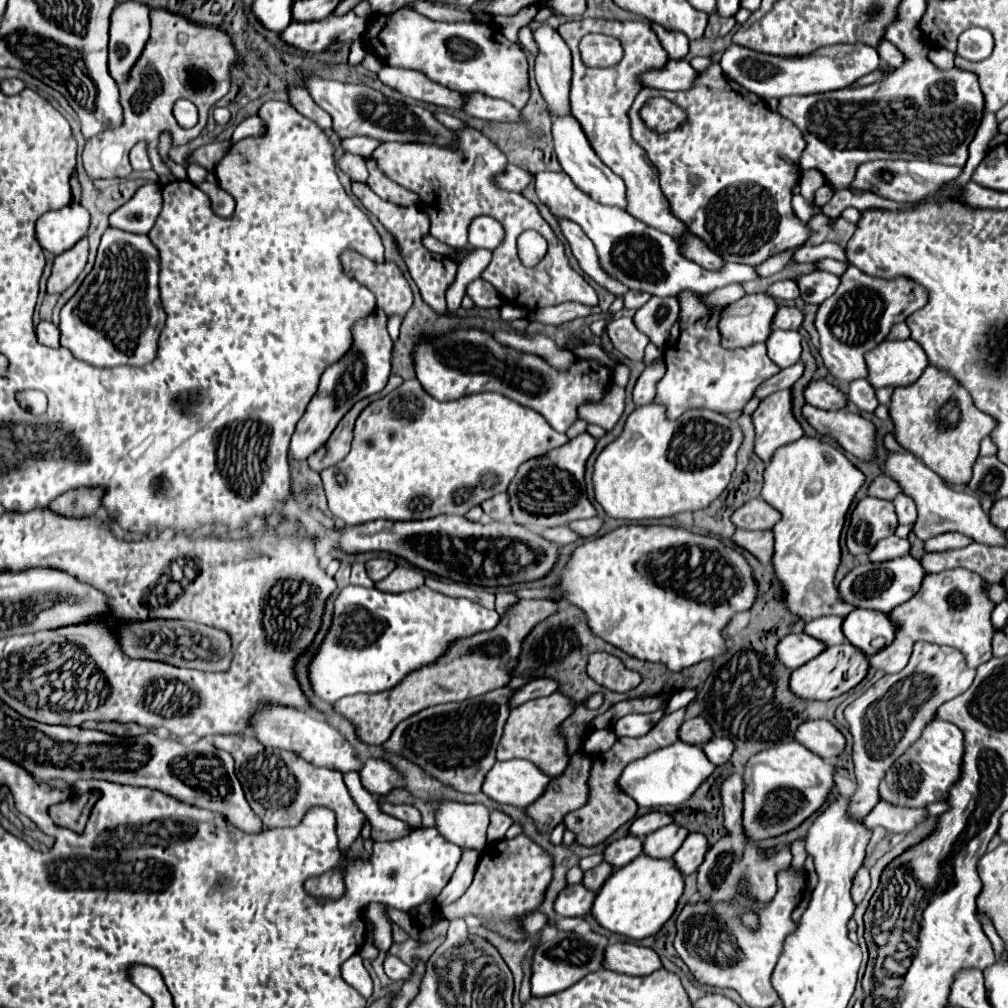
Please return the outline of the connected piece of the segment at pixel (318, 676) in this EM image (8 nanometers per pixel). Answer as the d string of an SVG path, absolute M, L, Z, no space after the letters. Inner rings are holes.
M352 563L350 583L354 585L342 589L336 599L334 625L310 665L314 693L328 703L334 703L346 695L388 691L412 671L434 665L442 655L446 655L454 641L480 631L490 631L500 621L498 613L490 611L495 608L495 593L485 587L462 582L444 583L438 577L428 577L428 587L422 585L404 593L382 593L372 587L374 583L368 579L362 563Z

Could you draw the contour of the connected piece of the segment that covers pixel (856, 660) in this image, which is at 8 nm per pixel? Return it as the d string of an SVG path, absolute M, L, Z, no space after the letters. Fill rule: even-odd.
M842 643L842 645L834 645L828 647L826 651L822 651L818 657L814 657L812 661L808 661L806 665L802 665L800 669L792 671L792 679L790 679L790 687L794 691L794 695L800 695L804 699L834 699L840 697L842 693L850 691L852 687L856 687L868 673L868 657L852 647L850 643Z

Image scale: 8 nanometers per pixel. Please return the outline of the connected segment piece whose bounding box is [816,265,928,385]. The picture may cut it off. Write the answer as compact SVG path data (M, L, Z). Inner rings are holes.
M850 265L848 271L842 275L842 283L836 293L820 305L816 315L816 329L820 333L820 355L826 369L842 385L848 385L856 379L866 379L868 369L864 363L864 353L882 343L888 337L892 325L904 321L926 303L926 289L912 279L882 279L862 273L858 267Z

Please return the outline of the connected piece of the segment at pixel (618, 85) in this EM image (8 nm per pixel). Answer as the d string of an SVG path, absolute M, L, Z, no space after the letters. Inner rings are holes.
M572 19L558 27L560 35L564 37L566 45L572 51L572 87L570 87L570 107L572 115L580 121L584 133L596 155L608 165L616 175L622 177L626 185L626 211L636 219L644 221L648 227L656 227L676 241L686 233L684 223L680 223L670 211L668 201L664 199L660 185L658 185L658 171L648 161L646 153L638 147L638 143L630 135L628 127L628 107L632 105L634 97L642 91L640 77L652 69L664 69L668 63L668 53L662 49L656 33L650 29L648 23L642 21L610 21L610 19ZM588 33L602 33L612 35L620 41L624 49L624 57L620 63L608 69L592 69L586 67L580 59L578 43Z

